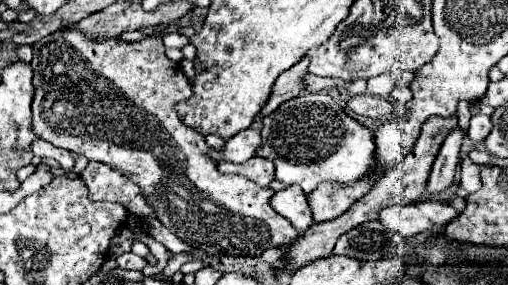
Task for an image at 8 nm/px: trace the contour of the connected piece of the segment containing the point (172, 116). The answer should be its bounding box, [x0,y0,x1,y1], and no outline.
[32,31,300,257]

